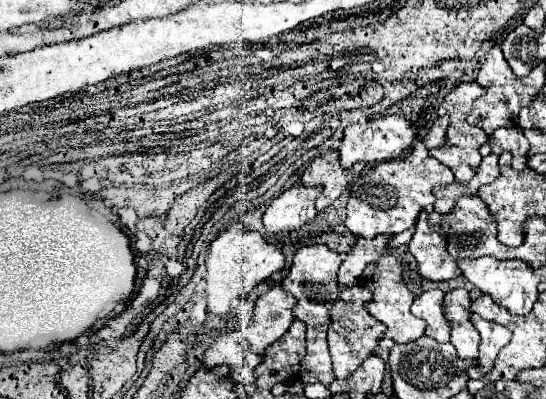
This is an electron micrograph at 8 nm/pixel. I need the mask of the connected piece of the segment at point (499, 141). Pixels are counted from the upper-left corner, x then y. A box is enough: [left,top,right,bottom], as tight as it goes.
[489,126,529,170]

